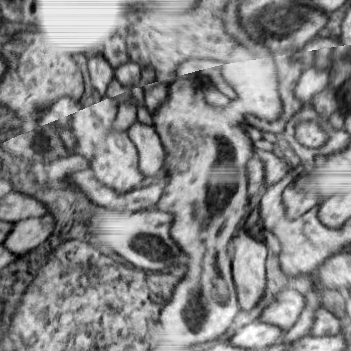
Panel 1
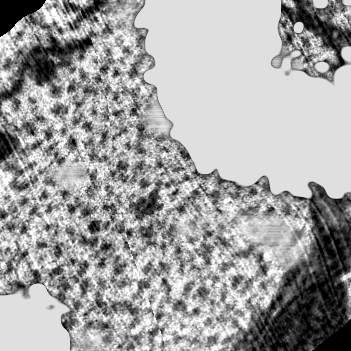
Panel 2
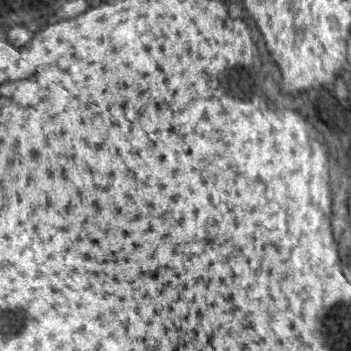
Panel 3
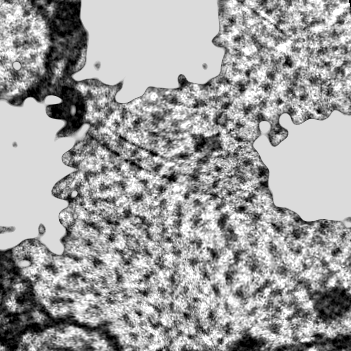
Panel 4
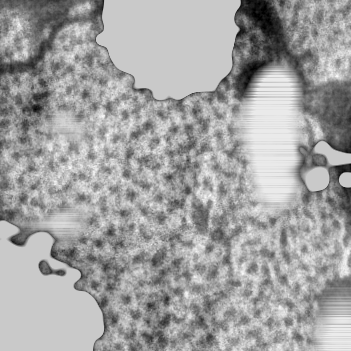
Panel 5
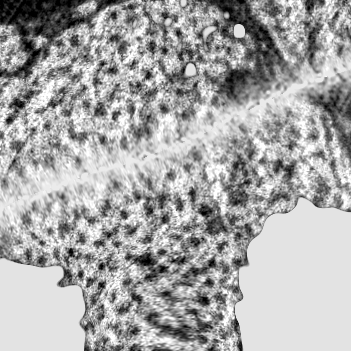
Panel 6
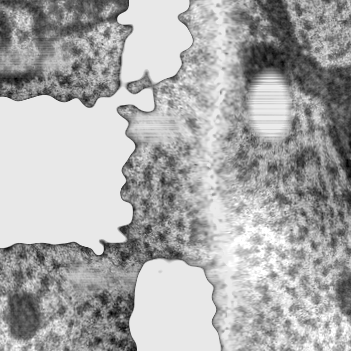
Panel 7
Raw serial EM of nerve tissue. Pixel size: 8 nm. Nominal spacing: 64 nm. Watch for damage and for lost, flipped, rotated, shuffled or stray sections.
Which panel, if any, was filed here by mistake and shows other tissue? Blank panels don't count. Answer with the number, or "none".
1

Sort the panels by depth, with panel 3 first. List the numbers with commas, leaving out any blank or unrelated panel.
3, 6, 5, 2, 7, 4

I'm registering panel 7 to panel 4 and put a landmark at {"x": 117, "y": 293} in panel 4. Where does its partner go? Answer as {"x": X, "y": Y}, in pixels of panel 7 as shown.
{"x": 70, "y": 90}

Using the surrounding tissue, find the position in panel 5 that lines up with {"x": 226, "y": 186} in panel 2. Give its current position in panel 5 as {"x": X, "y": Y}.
{"x": 230, "y": 140}

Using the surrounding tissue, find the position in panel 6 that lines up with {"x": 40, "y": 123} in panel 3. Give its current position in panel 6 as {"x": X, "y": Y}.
{"x": 24, "y": 119}

